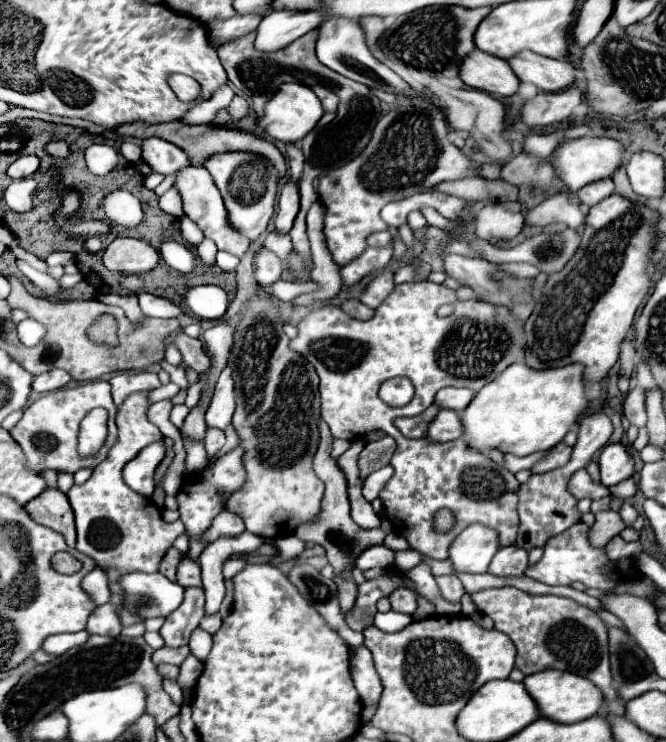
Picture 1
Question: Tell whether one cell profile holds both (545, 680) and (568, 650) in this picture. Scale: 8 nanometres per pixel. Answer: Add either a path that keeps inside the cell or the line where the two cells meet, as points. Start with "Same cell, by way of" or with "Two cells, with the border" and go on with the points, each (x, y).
Two cells, with the border (525, 676), (548, 669), (574, 673), (574, 675), (583, 677), (585, 680), (592, 681), (600, 689), (605, 705)

